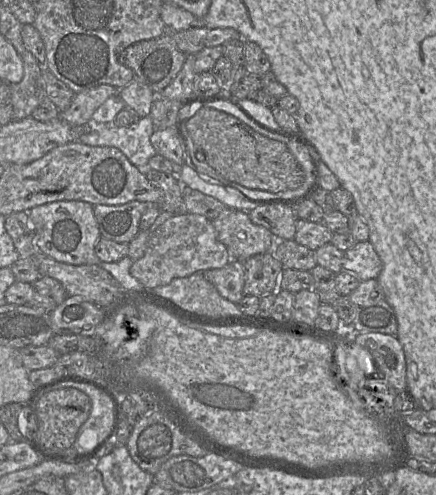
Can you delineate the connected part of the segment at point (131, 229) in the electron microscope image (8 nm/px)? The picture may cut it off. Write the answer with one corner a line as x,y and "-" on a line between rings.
131,201
122,205
104,205
104,204
93,205
94,215
98,222
101,237
113,240
118,243
129,244
140,231
139,228
140,219
142,215
145,213
145,211
148,209
148,205
158,205
158,204
148,204
146,202

